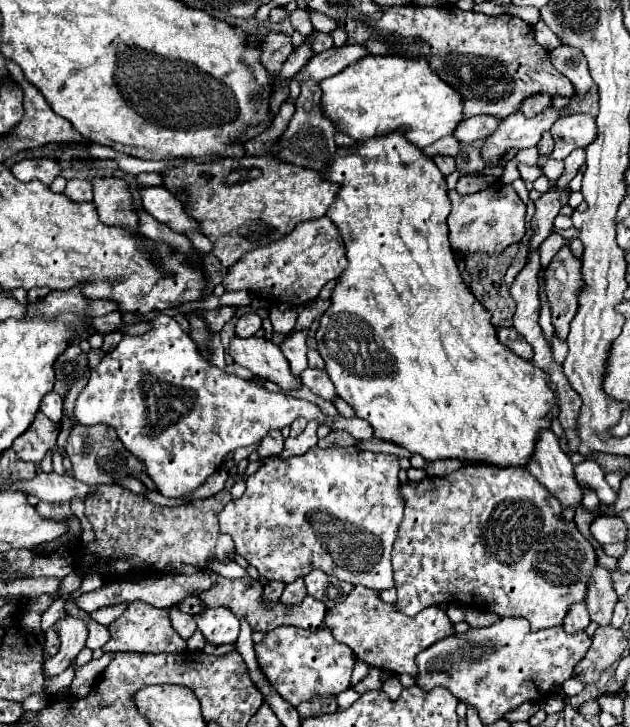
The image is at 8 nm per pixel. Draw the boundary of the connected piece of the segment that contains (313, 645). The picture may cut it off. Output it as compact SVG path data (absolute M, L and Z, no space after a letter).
M293 625L277 627L267 631L263 641L255 645L255 653L259 655L259 665L269 683L293 707L315 695L337 695L351 685L355 655L351 647L335 641L329 627L317 633Z

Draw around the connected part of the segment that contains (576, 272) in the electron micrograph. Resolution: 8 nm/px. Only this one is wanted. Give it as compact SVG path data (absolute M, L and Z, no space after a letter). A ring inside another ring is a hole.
M569 241L563 245L563 249L559 249L559 253L545 269L545 283L545 293L553 315L553 327L557 335L565 339L569 333L569 323L579 307L579 295L585 287L581 275L581 259L571 253Z

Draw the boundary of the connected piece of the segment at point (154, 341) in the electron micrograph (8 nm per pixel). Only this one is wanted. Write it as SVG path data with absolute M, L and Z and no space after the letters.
M163 313L151 321L151 329L147 333L123 335L121 343L109 351L95 369L91 369L89 383L75 403L77 422L81 425L105 423L113 427L123 445L143 459L149 477L165 497L187 495L221 467L223 455L237 447L259 443L269 429L289 427L297 417L319 419L319 423L325 423L325 415L317 405L281 393L271 393L203 361L191 337L173 317Z

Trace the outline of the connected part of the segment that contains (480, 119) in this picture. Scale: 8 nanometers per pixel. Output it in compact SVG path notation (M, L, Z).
M477 115L477 117L469 117L465 121L461 121L457 125L457 129L453 131L453 137L461 143L461 145L469 145L473 141L481 141L487 135L491 135L491 131L499 125L499 119L491 117L491 115Z

